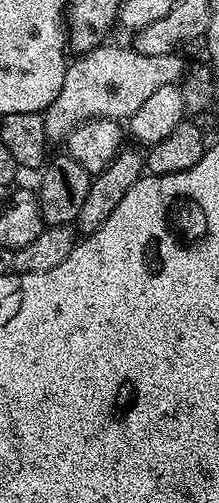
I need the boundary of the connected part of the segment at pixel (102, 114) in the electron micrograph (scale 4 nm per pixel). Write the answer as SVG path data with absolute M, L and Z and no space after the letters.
M102 45L93 51L78 54L77 60L74 63L72 60L66 66L63 89L59 89L55 101L51 101L51 105L47 105L43 112L45 132L51 141L64 141L76 127L81 123L86 123L88 119L127 121L135 113L135 109L139 109L139 105L143 105L143 101L147 101L147 97L151 97L157 90L163 89L163 85L177 83L186 74L187 69L185 69L184 61L180 59L182 57L180 54L148 55L147 53L139 53L132 45L126 45L126 47L109 46Z

